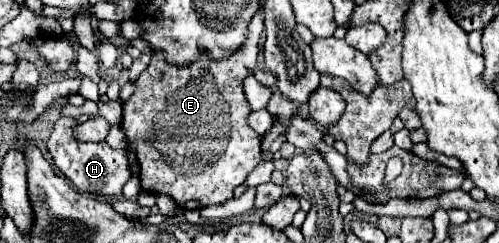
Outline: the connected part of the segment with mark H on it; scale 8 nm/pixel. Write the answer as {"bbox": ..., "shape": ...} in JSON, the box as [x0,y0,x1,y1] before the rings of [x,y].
{"bbox":[49,118,129,196],"shape":[[[61,118],[57,120],[51,138],[49,138],[49,152],[53,156],[53,164],[61,170],[61,174],[75,184],[77,190],[81,192],[91,192],[91,194],[103,194],[103,196],[121,196],[121,186],[129,180],[129,170],[127,170],[127,156],[125,150],[115,150],[107,142],[77,142],[71,136],[71,128],[75,126],[75,120],[71,118]]]}

